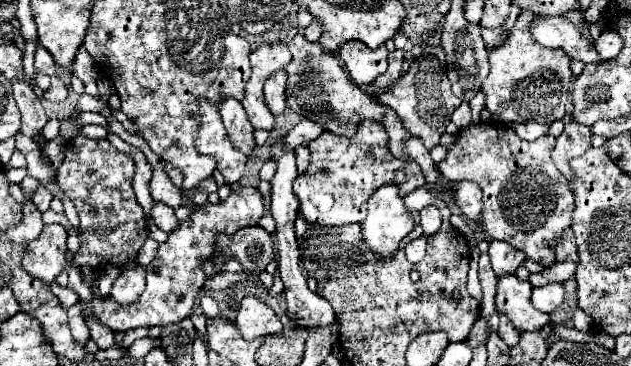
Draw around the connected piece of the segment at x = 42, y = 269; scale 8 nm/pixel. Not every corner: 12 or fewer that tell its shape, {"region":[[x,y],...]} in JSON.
{"region":[[45,225],[21,267],[45,283],[65,269],[67,231]]}

